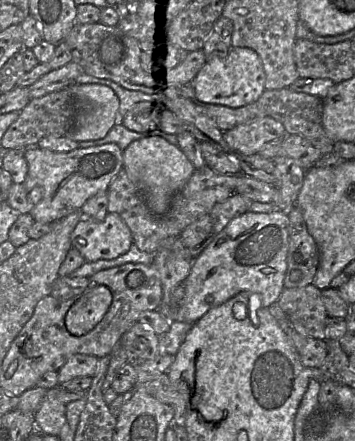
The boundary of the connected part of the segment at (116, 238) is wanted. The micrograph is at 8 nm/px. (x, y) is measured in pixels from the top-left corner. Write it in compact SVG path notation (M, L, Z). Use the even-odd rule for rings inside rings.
M108 212L102 220L82 218L71 234L71 245L83 256L85 261L112 260L125 254L133 243L132 234L117 213Z

